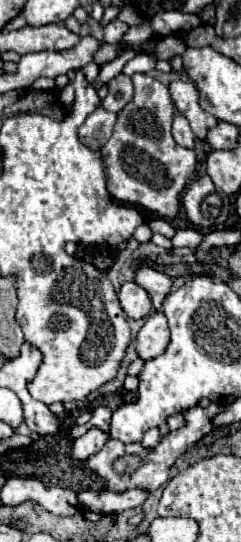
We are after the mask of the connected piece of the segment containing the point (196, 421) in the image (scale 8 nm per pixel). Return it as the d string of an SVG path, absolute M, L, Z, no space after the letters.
M191 408L185 412L187 418L187 426L179 432L171 432L155 450L147 450L141 444L123 444L119 440L109 440L103 450L99 450L97 454L93 454L91 458L87 458L83 462L85 470L91 470L95 476L99 476L105 482L105 488L111 492L125 492L131 488L139 488L145 486L149 492L157 490L161 484L167 482L169 478L169 470L173 466L173 462L187 452L187 446L195 444L197 440L201 440L205 434L209 434L215 426L211 426L211 418L217 412L213 410L203 410L203 408Z

